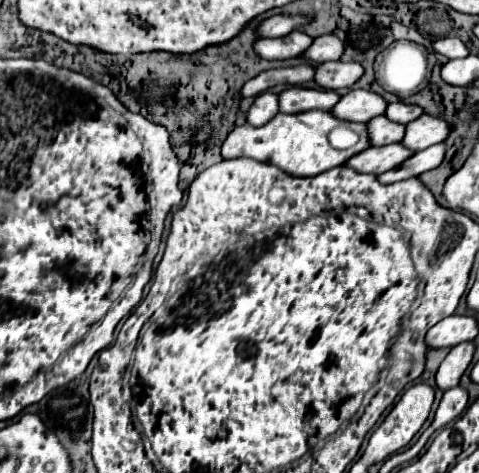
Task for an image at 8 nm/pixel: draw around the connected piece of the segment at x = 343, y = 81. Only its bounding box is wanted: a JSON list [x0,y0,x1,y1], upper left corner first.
[314,60,364,90]

